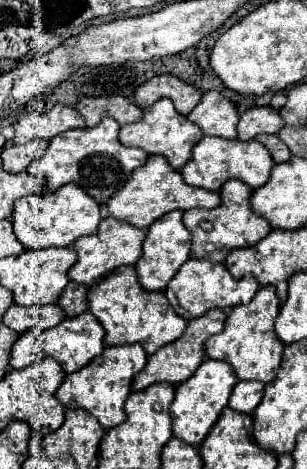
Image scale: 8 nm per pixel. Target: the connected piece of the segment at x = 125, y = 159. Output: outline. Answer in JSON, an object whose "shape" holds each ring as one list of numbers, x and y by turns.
{"shape":[[102,118,94,128,66,130,50,140,46,152,28,166,28,172,42,180,44,190,56,192,60,186,72,182,86,190,98,204,106,204,124,184,132,172,146,164,148,154,142,148,128,148,118,140,120,124,114,118]]}

